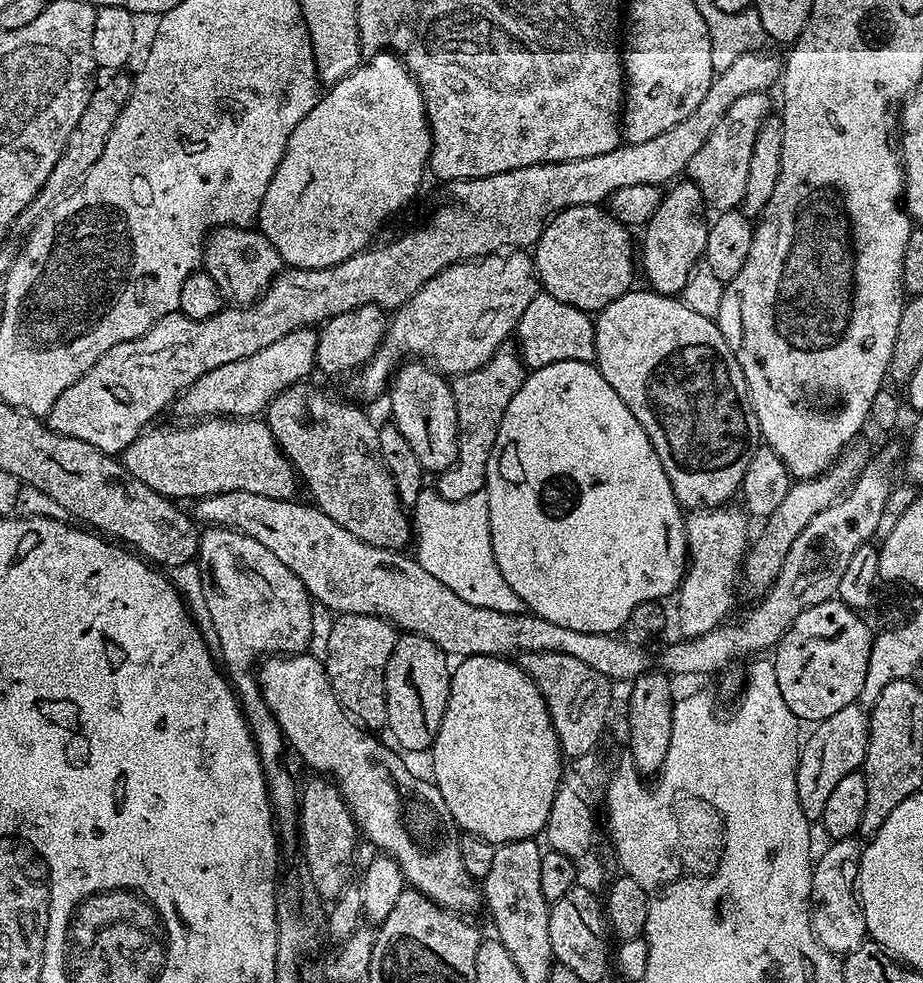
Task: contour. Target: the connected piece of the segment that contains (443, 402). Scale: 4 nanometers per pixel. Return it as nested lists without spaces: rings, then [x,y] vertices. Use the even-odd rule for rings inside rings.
[[[404,362],[397,367],[390,384],[391,423],[410,442],[425,473],[445,472],[458,458],[458,414],[451,383],[427,362]],[[412,363],[412,364],[408,364]]]

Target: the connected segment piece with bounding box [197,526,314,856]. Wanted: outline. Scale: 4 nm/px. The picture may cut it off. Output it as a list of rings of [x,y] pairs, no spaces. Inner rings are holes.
[[[210,526],[201,531],[197,559],[201,570],[206,606],[221,644],[221,663],[237,701],[252,732],[252,741],[260,755],[264,784],[268,787],[268,801],[272,804],[272,818],[278,833],[278,844],[288,856],[298,852],[300,823],[300,788],[292,768],[288,765],[290,749],[273,712],[262,698],[259,681],[254,673],[254,658],[270,655],[299,655],[303,653],[314,630],[314,604],[300,579],[262,542],[243,532]]]

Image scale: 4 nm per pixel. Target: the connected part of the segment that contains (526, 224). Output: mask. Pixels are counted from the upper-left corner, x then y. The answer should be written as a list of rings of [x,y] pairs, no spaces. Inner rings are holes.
[[[768,50],[747,52],[733,65],[726,66],[726,70],[718,73],[710,90],[706,90],[702,102],[698,102],[698,106],[686,118],[682,118],[678,126],[670,126],[670,130],[658,134],[658,138],[650,138],[650,142],[622,142],[614,150],[606,150],[606,154],[594,154],[594,158],[574,158],[557,164],[522,166],[518,170],[473,180],[449,180],[446,188],[452,201],[434,209],[432,217],[421,228],[404,232],[397,240],[392,240],[381,248],[369,246],[329,268],[289,267],[273,277],[259,299],[243,306],[225,306],[218,314],[205,320],[195,320],[182,315],[179,310],[174,311],[160,319],[150,330],[146,330],[144,336],[110,346],[110,350],[106,350],[106,354],[102,354],[102,358],[98,358],[98,362],[94,362],[94,366],[90,366],[90,370],[86,370],[86,374],[82,374],[82,378],[74,382],[74,386],[66,386],[66,390],[58,394],[58,402],[54,402],[47,414],[48,428],[70,438],[78,438],[78,442],[90,442],[90,446],[102,450],[108,456],[119,457],[128,449],[130,442],[140,437],[141,432],[155,421],[152,419],[167,404],[168,407],[175,405],[178,397],[190,385],[198,382],[202,374],[210,374],[210,370],[218,370],[218,366],[226,366],[226,362],[250,358],[250,354],[258,354],[258,350],[278,342],[278,338],[299,328],[323,325],[325,320],[338,314],[346,314],[346,310],[354,310],[367,304],[377,304],[385,310],[398,309],[415,292],[422,290],[422,286],[426,286],[430,278],[434,278],[451,264],[475,260],[478,256],[489,256],[492,252],[531,249],[542,230],[562,210],[587,204],[603,205],[614,190],[622,190],[622,186],[664,186],[675,181],[687,169],[690,158],[694,158],[694,154],[702,150],[706,138],[710,138],[710,130],[714,130],[714,126],[722,122],[722,114],[726,114],[726,110],[730,110],[730,106],[734,106],[734,102],[738,102],[742,94],[768,92],[771,84],[775,80],[777,83],[781,76],[781,57],[771,56]]]

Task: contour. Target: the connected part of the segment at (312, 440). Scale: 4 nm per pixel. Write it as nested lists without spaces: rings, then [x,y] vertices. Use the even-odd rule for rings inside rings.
[[[309,382],[291,384],[269,402],[266,409],[266,423],[276,439],[276,445],[287,456],[296,475],[308,487],[311,499],[317,508],[323,510],[342,530],[350,530],[354,538],[379,548],[403,549],[404,543],[414,536],[414,524],[406,506],[398,498],[384,459],[380,457],[380,428],[372,425],[372,420],[360,408],[347,404],[344,400],[335,400],[327,396],[320,388]]]

